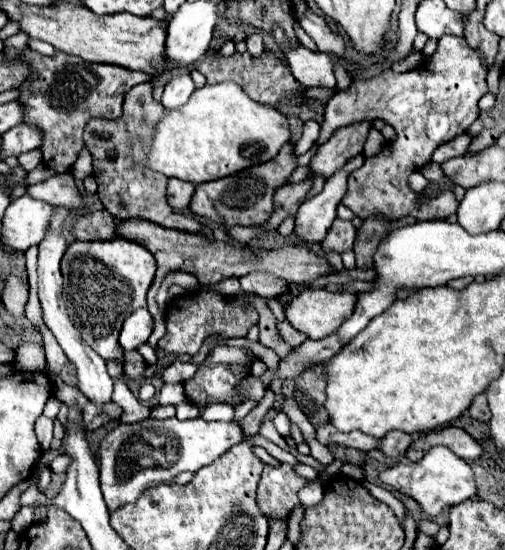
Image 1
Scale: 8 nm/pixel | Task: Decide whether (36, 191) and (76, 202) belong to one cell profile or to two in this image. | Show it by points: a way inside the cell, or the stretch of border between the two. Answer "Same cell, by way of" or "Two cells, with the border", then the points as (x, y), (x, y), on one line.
Same cell, by way of (56, 189)

